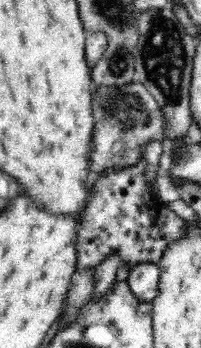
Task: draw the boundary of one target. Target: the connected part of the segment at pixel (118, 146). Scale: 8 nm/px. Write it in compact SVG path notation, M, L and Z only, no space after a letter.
M141 81L92 88L91 112L94 125L89 152L89 178L97 180L108 171L127 169L144 158L148 142L166 139L163 107Z

